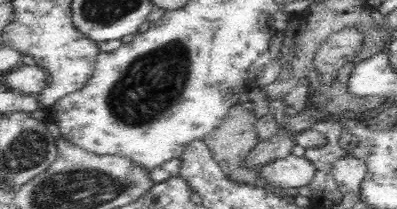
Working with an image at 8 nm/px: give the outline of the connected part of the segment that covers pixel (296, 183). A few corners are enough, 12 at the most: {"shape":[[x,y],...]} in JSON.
{"shape":[[306,157],[263,165],[263,180],[277,187],[305,191],[315,177]]}

